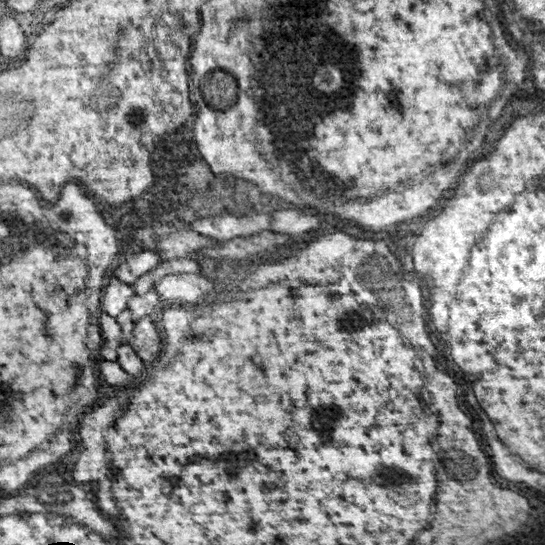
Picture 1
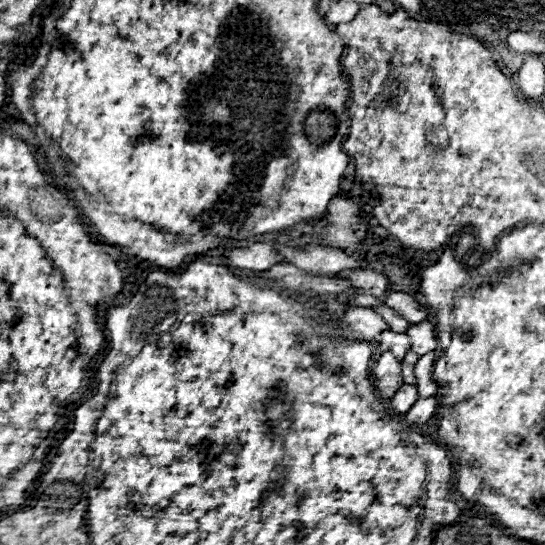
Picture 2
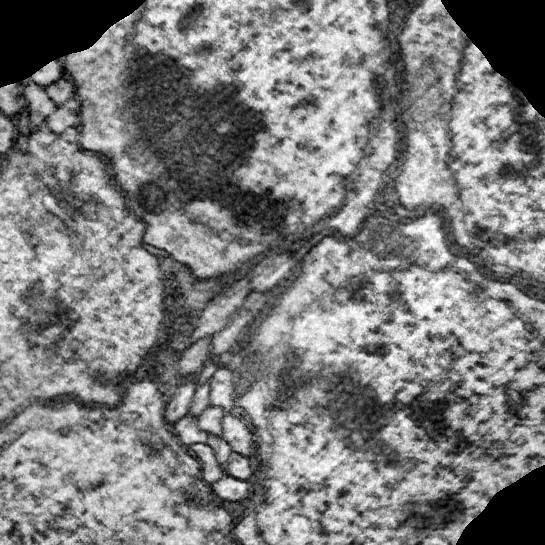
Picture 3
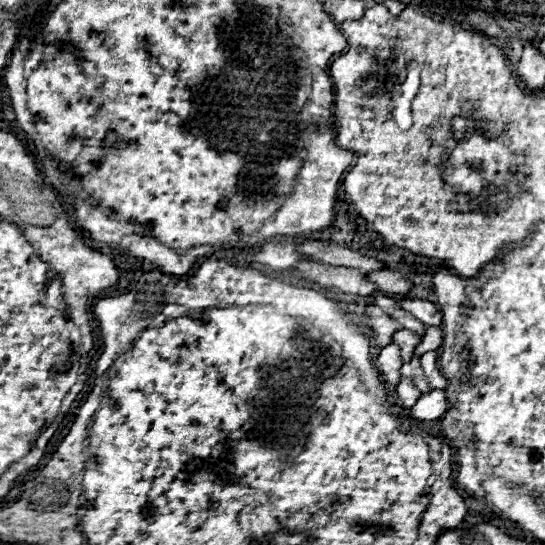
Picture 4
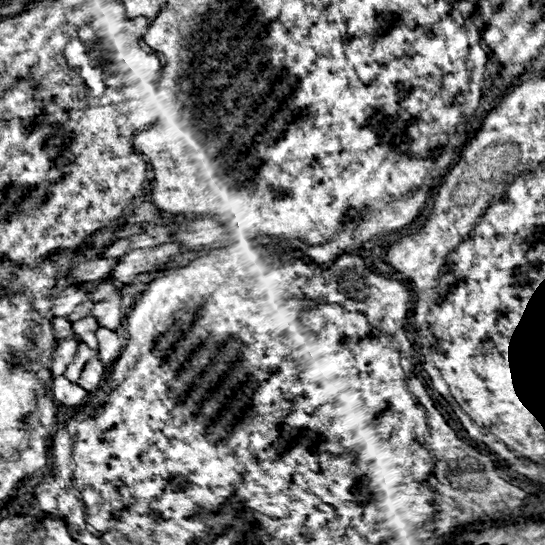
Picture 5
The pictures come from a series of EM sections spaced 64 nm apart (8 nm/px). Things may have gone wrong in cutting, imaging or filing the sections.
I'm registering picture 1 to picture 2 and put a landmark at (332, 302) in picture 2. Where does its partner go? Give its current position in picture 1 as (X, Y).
(202, 265)

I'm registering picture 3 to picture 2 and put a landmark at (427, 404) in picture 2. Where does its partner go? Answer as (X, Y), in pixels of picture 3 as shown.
(227, 486)

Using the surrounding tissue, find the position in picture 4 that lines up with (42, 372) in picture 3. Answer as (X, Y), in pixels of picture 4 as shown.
(510, 203)

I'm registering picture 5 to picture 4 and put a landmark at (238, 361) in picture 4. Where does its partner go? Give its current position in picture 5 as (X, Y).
(261, 338)

